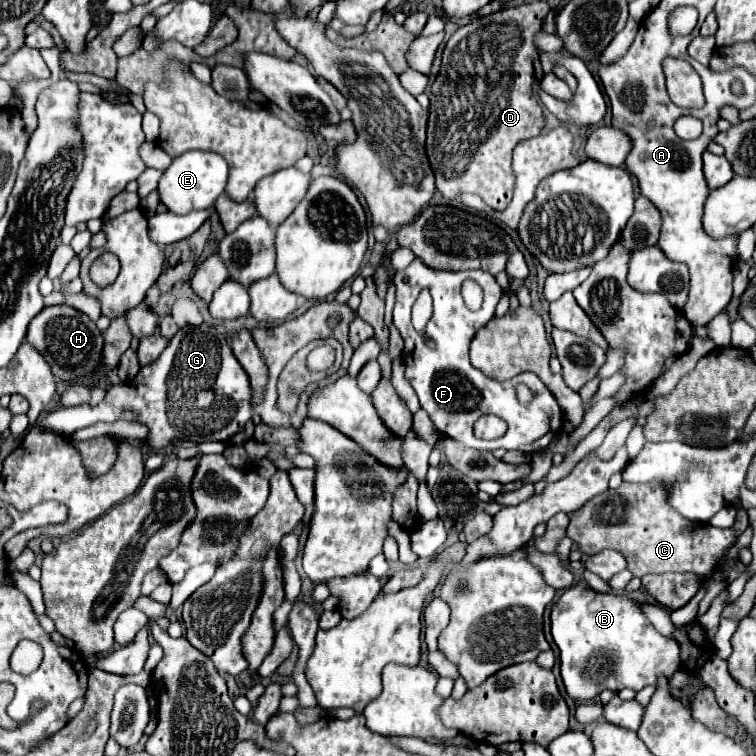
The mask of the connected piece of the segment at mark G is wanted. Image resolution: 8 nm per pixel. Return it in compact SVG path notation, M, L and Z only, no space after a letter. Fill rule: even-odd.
M185 326L171 338L163 354L149 366L141 368L139 374L127 384L117 384L107 390L107 396L95 408L59 408L57 412L43 414L39 424L55 428L63 434L73 434L75 430L89 426L93 422L115 422L121 410L135 410L139 422L149 426L149 446L159 452L169 446L173 436L197 434L211 436L211 440L227 442L233 434L241 432L245 422L251 418L251 386L249 376L235 360L227 336L215 326Z

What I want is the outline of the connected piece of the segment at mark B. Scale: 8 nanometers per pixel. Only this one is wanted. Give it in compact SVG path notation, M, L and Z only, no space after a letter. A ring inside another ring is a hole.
M583 584L569 586L561 594L561 598L553 604L551 632L553 632L555 644L559 646L559 652L561 652L559 660L561 660L561 676L565 682L565 690L575 700L591 700L591 698L599 696L603 690L613 690L613 692L619 692L623 688L641 690L647 684L655 684L659 674L669 678L681 666L679 644L671 638L661 636L653 628L653 624L647 620L645 612L641 610L641 604L635 598L629 598L625 594L623 596L601 594Z

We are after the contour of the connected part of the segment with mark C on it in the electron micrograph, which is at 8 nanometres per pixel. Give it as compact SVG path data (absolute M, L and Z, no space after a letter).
M623 482L621 488L617 490L607 490L603 496L591 498L579 512L573 512L573 526L567 528L567 536L579 546L579 550L587 556L597 554L603 548L615 548L627 558L627 568L635 576L647 576L647 574L665 574L665 572L707 572L711 564L723 552L735 542L733 528L715 528L711 524L701 524L701 522L691 522L677 512L671 512L667 508L667 494L659 484L627 484Z

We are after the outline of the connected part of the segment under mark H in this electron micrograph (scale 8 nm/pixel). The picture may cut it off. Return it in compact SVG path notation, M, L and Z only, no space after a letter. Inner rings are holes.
M65 304L45 306L35 316L35 320L31 320L25 340L47 360L55 380L61 380L65 384L79 382L79 380L83 380L83 376L91 376L91 374L99 372L99 368L103 364L101 330L95 326L95 322L87 314L83 314L71 306L65 306Z

